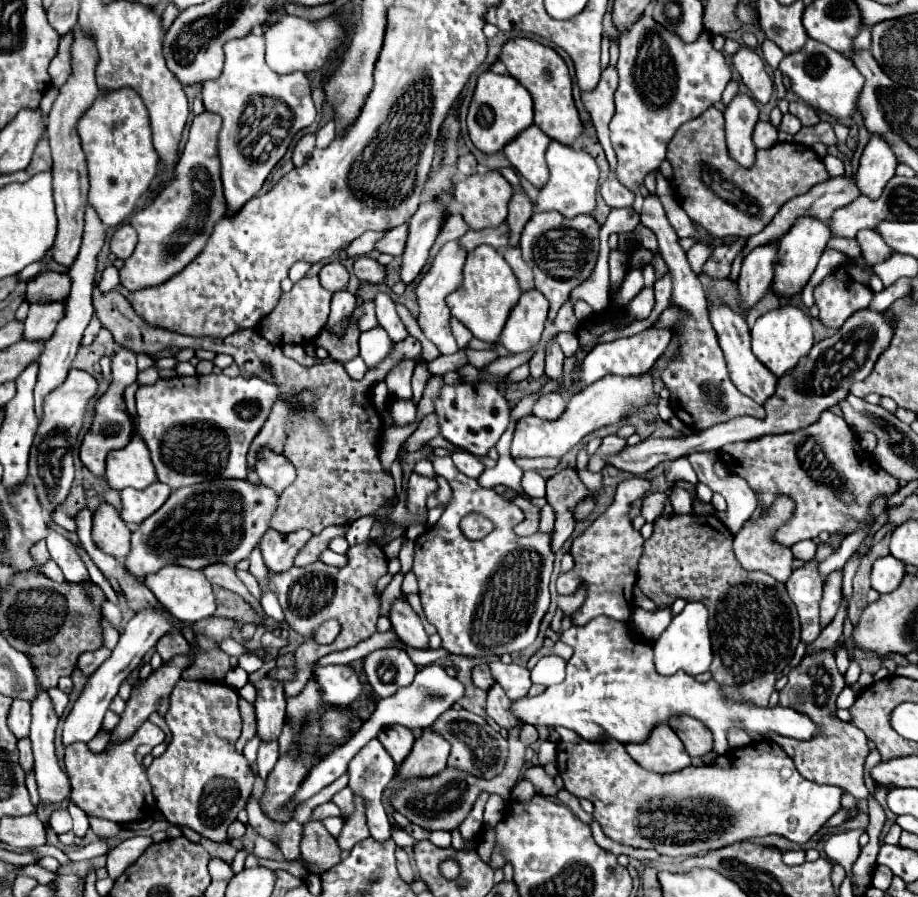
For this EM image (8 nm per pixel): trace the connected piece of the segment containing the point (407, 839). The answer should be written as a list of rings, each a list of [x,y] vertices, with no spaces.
[[[392,825],[391,838],[394,840],[396,845],[401,848],[412,848],[415,843],[415,839],[412,836],[404,830],[397,828],[396,825]]]

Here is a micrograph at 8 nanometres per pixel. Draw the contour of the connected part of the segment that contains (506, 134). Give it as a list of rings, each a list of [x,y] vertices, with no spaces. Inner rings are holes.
[[[486,71],[478,77],[476,91],[468,109],[468,135],[476,149],[482,153],[498,153],[508,141],[512,141],[532,123],[532,97],[514,77],[496,75],[492,71]]]

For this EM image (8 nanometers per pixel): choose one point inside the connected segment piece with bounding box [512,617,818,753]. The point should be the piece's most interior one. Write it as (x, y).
(611, 689)

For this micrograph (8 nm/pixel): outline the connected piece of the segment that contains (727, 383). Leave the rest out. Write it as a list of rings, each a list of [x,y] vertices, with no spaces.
[[[648,195],[644,199],[644,209],[642,209],[640,219],[646,227],[650,227],[656,233],[662,259],[666,261],[666,265],[670,269],[670,275],[672,275],[672,299],[670,301],[672,301],[672,305],[682,307],[684,313],[688,313],[688,321],[684,321],[684,325],[680,325],[680,329],[676,329],[680,349],[672,357],[672,363],[668,363],[668,367],[660,373],[664,387],[670,391],[670,407],[672,407],[674,415],[692,431],[704,431],[712,425],[724,423],[724,421],[740,417],[740,415],[764,419],[764,407],[756,405],[756,401],[742,395],[728,377],[724,353],[722,353],[722,349],[718,345],[718,337],[708,321],[704,287],[698,279],[698,275],[692,273],[692,269],[686,261],[686,253],[678,245],[678,235],[672,229],[670,221],[666,219],[664,207],[656,195]]]

